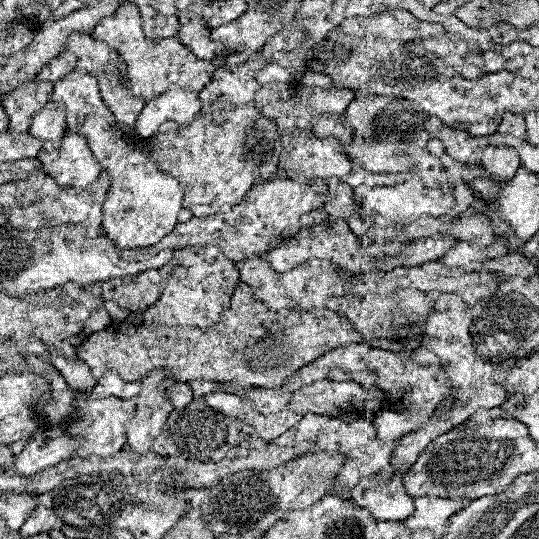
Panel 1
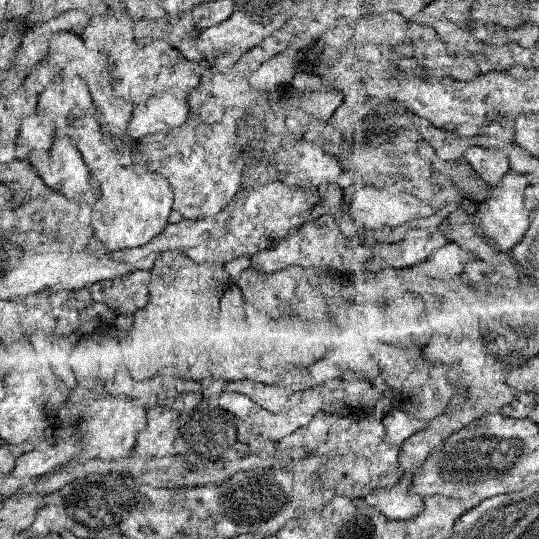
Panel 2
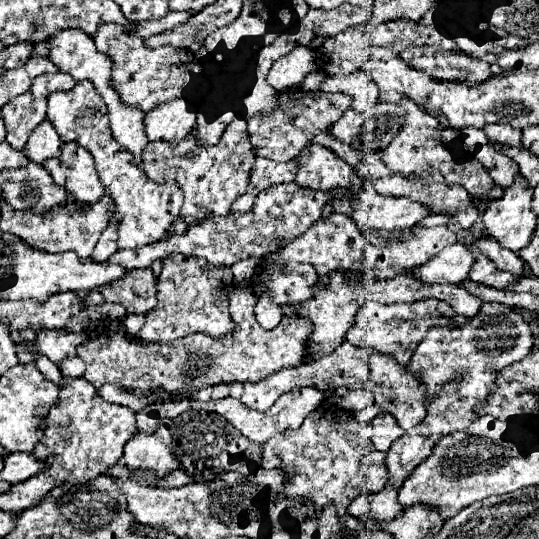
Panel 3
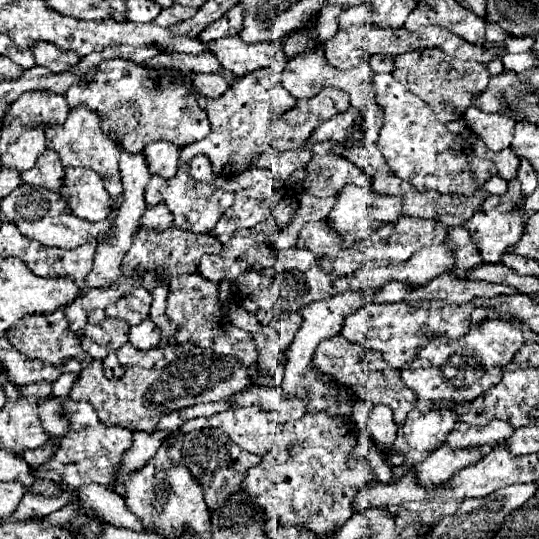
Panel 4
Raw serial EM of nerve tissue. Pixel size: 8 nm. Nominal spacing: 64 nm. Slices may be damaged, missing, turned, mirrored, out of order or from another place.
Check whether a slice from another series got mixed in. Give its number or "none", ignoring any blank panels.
none

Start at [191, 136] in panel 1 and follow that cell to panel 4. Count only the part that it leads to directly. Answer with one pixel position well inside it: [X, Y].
[203, 206]

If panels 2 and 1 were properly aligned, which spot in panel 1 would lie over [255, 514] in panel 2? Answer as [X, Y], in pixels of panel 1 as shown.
[245, 515]

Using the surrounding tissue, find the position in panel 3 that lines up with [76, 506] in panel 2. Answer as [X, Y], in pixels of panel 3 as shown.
[66, 507]

